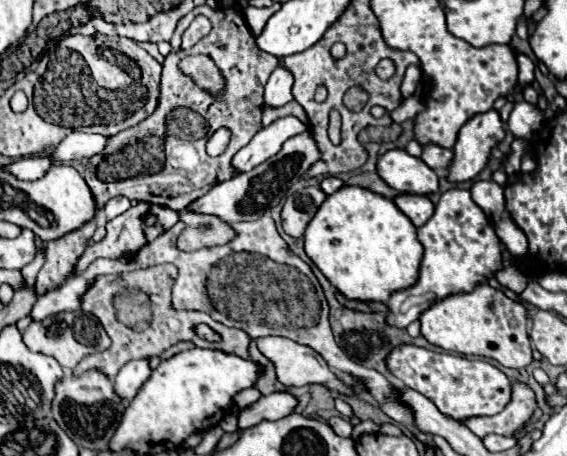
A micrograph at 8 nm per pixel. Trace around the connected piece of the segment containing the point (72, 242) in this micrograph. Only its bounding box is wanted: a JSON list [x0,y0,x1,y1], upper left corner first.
[37,216,97,292]

